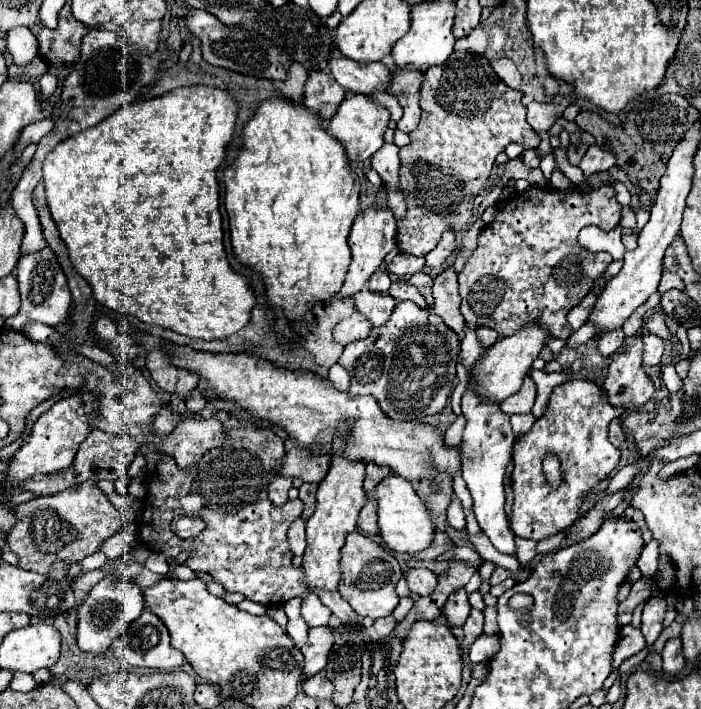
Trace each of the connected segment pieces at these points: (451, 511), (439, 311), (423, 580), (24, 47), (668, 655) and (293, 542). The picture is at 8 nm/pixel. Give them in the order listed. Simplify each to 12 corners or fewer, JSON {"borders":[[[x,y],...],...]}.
{"borders":[[[452,496],[446,520],[456,530],[466,528],[462,504]],[[448,268],[434,280],[432,314],[464,338],[458,276]],[[424,568],[406,572],[410,592],[432,594],[436,574]],[[28,28],[6,34],[6,48],[18,66],[38,54],[36,38]],[[670,638],[662,650],[662,670],[678,676],[684,668],[682,640]],[[298,518],[288,530],[288,544],[294,556],[306,548],[304,522]]]}

